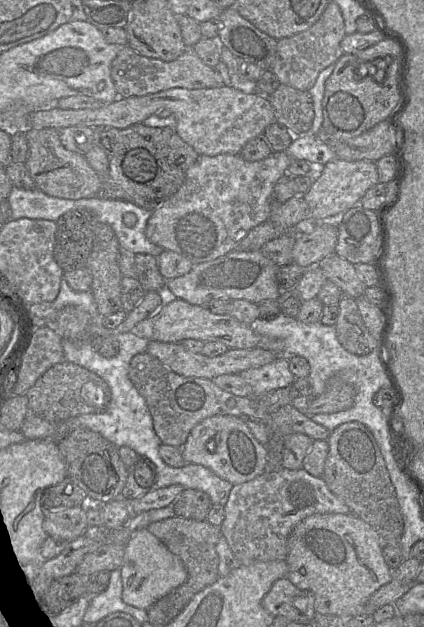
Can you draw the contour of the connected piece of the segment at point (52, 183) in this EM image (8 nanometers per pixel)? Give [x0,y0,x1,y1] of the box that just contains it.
[25,129,100,200]

